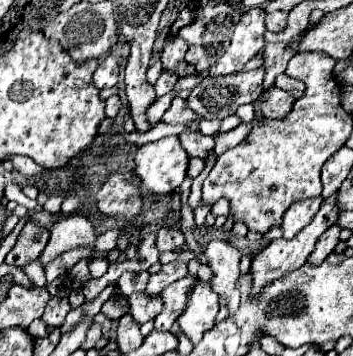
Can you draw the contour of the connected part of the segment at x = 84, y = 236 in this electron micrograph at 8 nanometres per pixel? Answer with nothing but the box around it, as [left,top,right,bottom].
[34,211,94,265]

